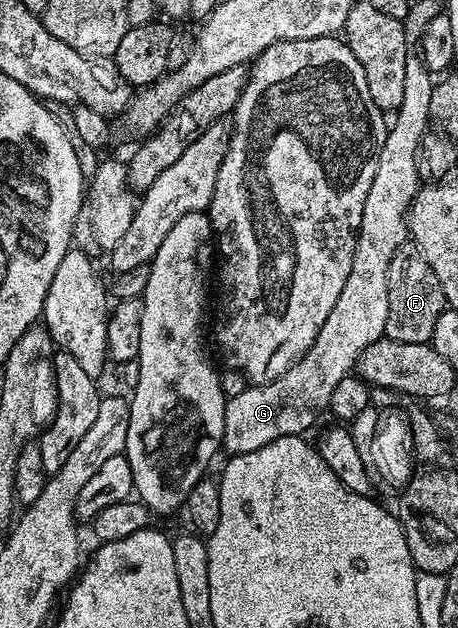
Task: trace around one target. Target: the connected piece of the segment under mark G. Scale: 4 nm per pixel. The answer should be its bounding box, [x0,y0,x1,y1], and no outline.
[222,53,434,455]

